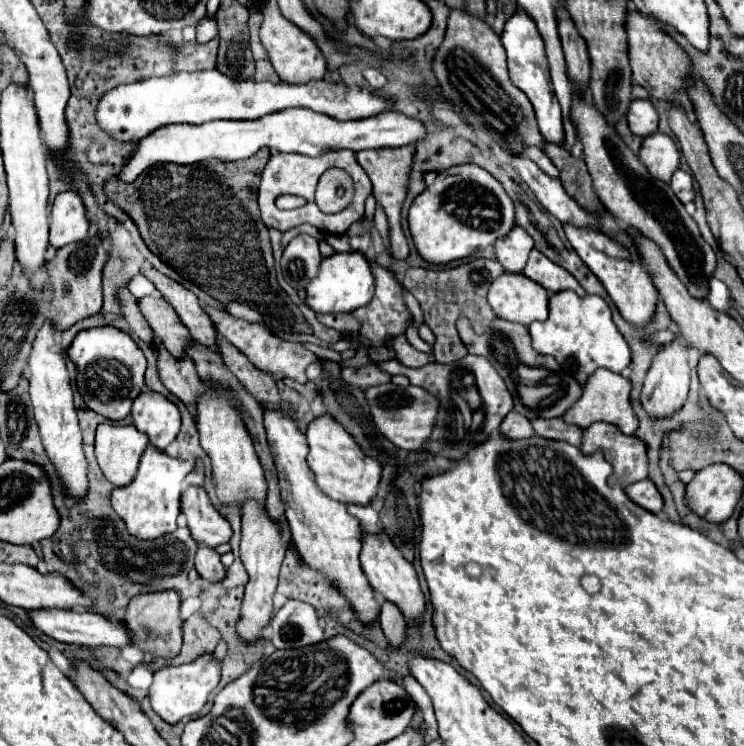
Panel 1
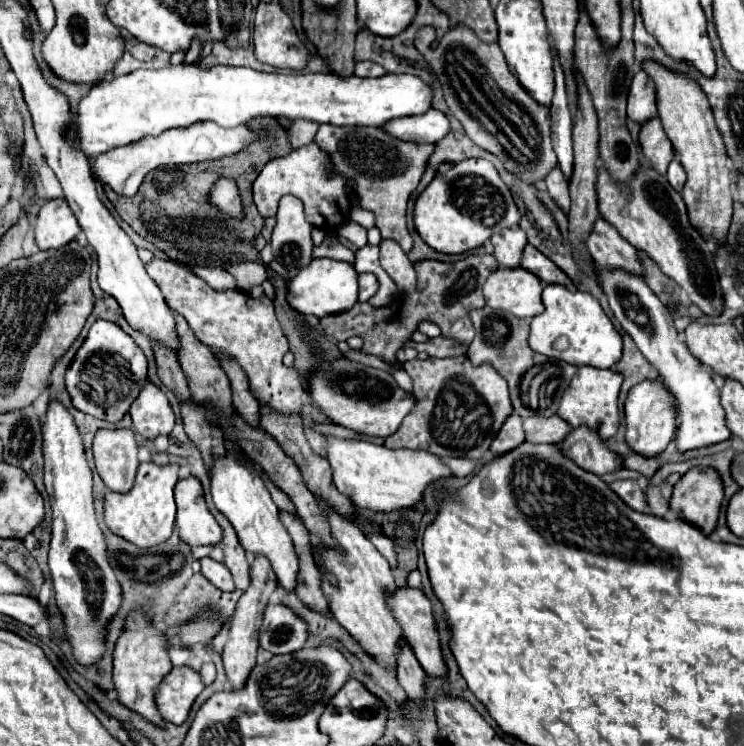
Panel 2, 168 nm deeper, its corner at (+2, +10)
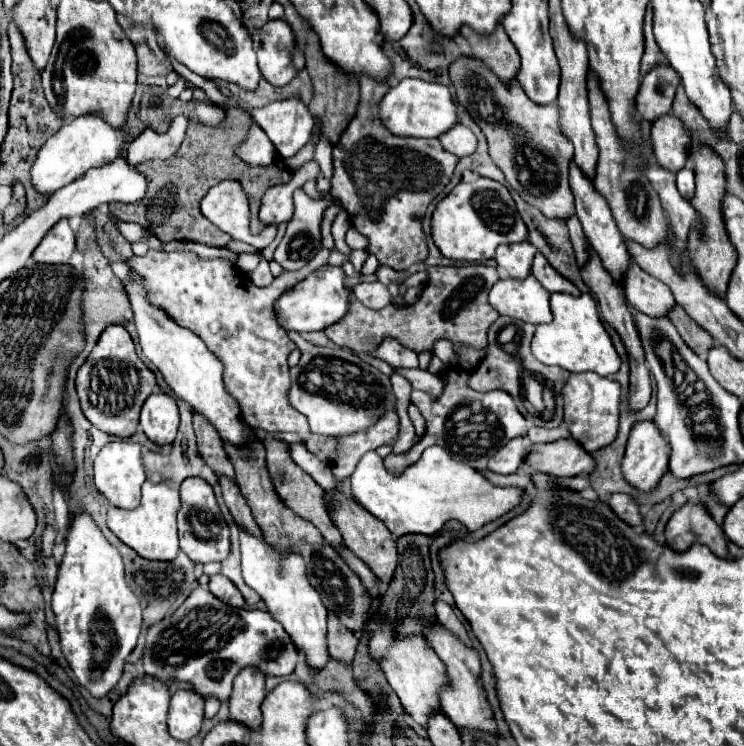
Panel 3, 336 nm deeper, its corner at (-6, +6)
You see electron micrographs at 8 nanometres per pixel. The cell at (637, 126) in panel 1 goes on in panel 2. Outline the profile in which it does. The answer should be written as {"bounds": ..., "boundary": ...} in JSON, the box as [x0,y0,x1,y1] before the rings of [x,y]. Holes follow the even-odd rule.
{"bounds":[627,70,657,124],"boundary":[[[639,70],[631,82],[627,116],[635,122],[641,122],[641,124],[651,120],[653,116],[657,116],[655,82],[643,70]]]}

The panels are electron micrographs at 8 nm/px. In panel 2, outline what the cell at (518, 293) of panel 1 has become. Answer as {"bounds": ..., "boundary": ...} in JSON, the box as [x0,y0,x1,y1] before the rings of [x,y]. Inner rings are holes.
{"bounds":[483,268,545,318],"boundary":[[[499,268],[487,278],[483,296],[493,310],[511,312],[517,318],[533,318],[545,310],[541,290],[541,282],[531,272],[523,268]]]}

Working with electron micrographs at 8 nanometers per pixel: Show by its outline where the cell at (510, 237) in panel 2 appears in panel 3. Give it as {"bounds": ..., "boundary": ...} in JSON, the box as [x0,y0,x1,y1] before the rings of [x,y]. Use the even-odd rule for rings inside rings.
{"bounds":[495,242,537,278],"boundary":[[[517,242],[517,244],[503,244],[497,248],[495,260],[501,268],[505,268],[509,272],[511,278],[527,278],[531,272],[531,264],[533,264],[533,256],[535,256],[537,248],[533,248],[533,244],[525,242]]]}

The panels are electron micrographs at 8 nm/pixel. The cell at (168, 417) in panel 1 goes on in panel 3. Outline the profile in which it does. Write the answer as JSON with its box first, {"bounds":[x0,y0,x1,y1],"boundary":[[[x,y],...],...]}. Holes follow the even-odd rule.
{"bounds":[141,392,179,446],"boundary":[[[163,392],[151,394],[141,410],[141,428],[157,446],[173,444],[179,428],[179,410],[175,400]]]}

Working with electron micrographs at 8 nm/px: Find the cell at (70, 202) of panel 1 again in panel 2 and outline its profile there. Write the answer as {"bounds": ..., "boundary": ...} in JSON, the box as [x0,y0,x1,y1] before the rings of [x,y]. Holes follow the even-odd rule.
{"bounds":[35,198,81,250],"boundary":[[[63,198],[49,200],[39,210],[35,222],[35,242],[39,250],[61,248],[69,244],[81,232],[77,218],[73,216],[71,208]]]}

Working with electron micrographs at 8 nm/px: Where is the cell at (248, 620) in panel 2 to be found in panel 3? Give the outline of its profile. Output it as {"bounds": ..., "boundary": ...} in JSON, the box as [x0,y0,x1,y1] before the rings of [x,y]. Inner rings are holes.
{"bounds":[229,668,265,730],"boundary":[[[245,668],[235,676],[229,700],[231,718],[257,730],[261,726],[261,702],[265,698],[265,674]]]}

